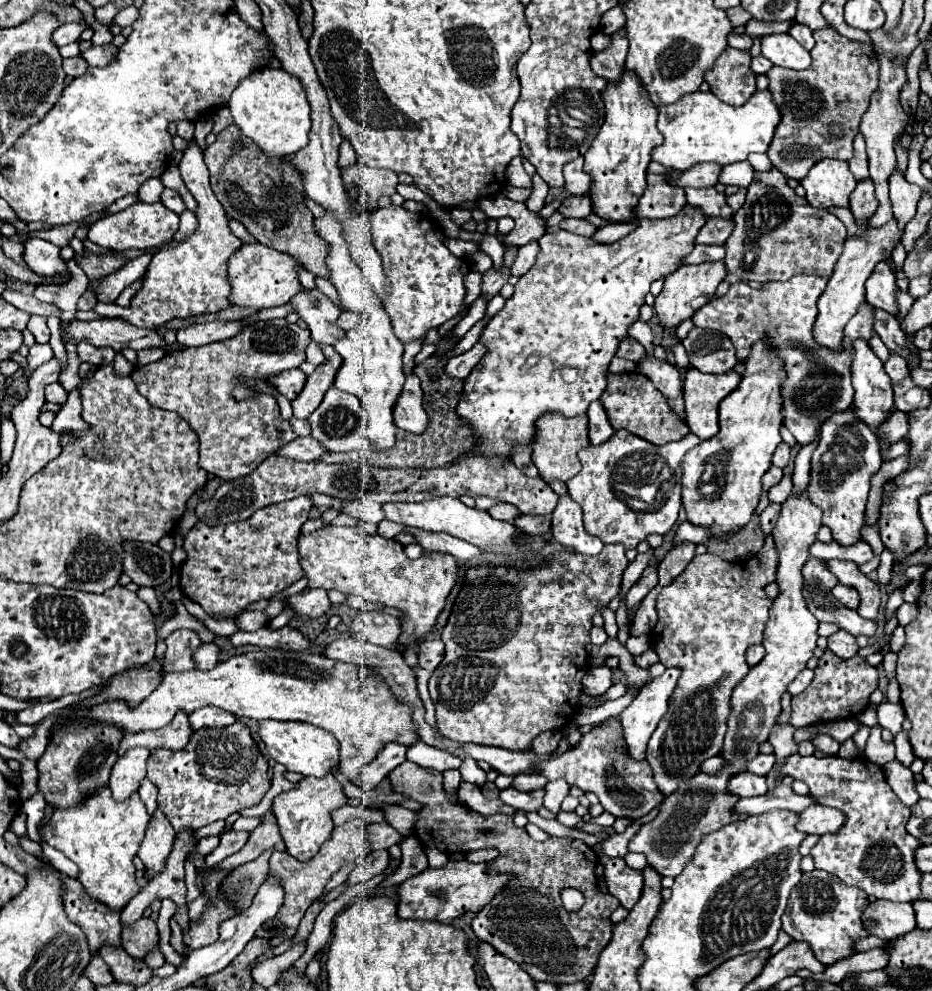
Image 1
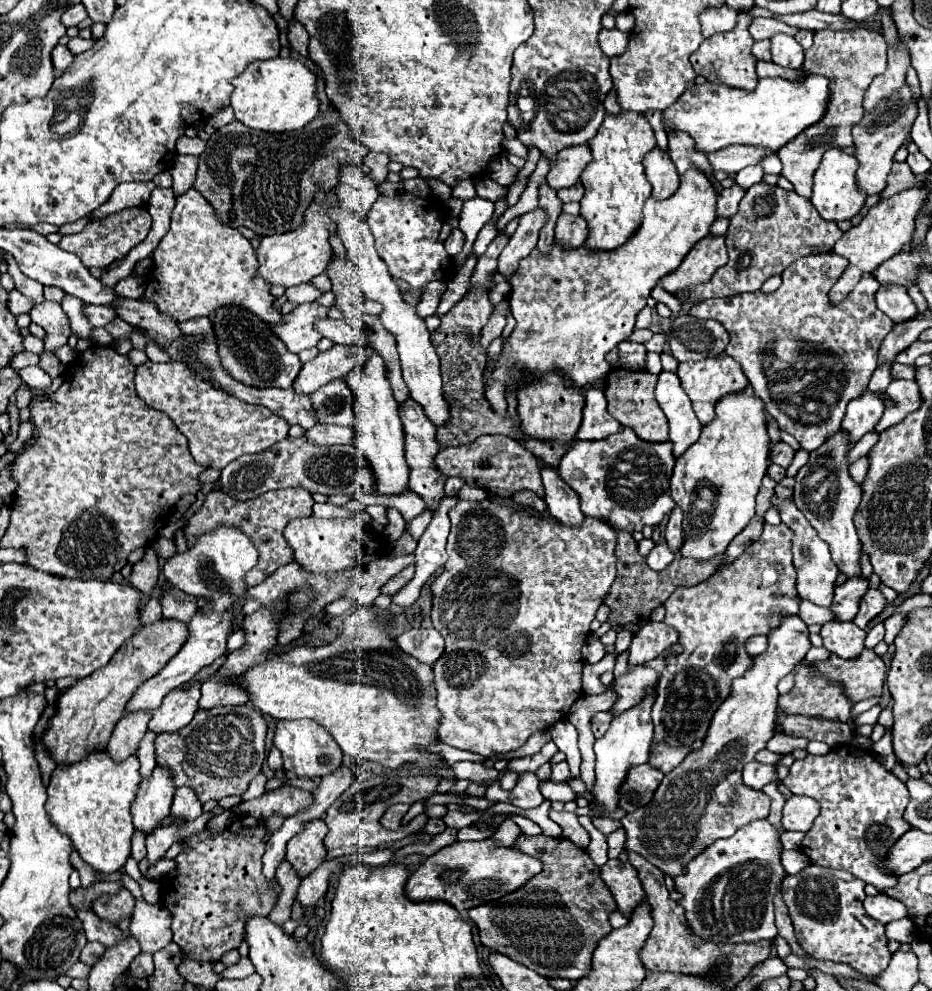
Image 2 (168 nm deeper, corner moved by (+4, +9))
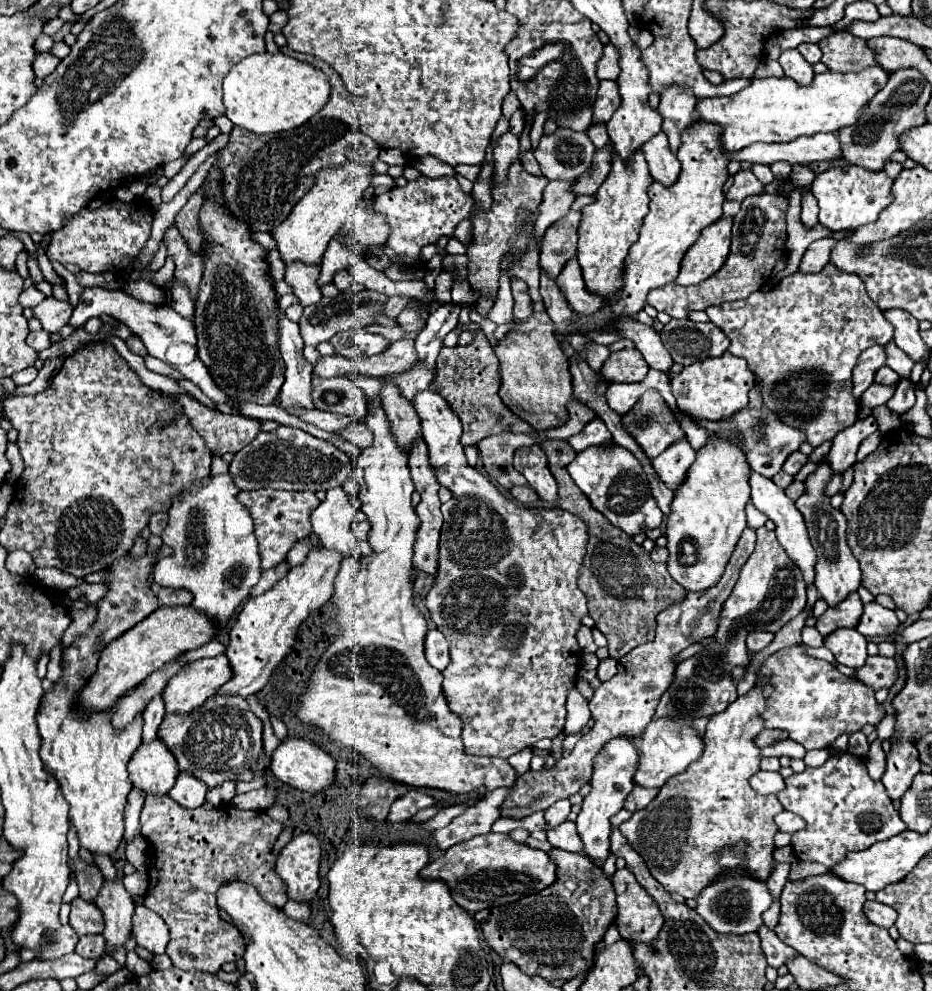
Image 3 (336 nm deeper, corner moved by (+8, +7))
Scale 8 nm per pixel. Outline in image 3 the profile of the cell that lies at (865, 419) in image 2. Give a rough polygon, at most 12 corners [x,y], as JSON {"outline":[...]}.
{"outline":[[873,416],[833,438],[827,464],[843,474],[855,464],[859,444],[877,430]]}

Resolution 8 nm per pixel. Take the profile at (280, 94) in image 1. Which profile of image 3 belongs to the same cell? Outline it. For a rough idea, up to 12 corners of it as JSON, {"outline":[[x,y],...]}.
{"outline":[[251,54],[223,80],[227,118],[255,134],[303,126],[329,102],[321,70]]}

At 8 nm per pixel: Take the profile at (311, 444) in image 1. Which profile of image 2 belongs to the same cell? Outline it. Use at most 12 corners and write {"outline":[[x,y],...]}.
{"outline":[[321,426],[305,432],[317,446],[353,444],[355,428]]}

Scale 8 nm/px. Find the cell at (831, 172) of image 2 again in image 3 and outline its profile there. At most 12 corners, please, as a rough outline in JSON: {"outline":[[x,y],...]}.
{"outline":[[831,168],[813,180],[831,232],[875,222],[893,202],[883,170]]}

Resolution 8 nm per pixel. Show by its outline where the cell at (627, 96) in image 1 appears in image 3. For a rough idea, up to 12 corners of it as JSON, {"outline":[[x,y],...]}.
{"outline":[[613,150],[583,208],[577,260],[591,294],[623,288],[653,178],[643,152]]}

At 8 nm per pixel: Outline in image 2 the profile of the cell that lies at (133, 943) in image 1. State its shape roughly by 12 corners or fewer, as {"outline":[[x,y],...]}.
{"outline":[[129,890],[101,896],[93,912],[115,926],[131,918],[135,898]]}

